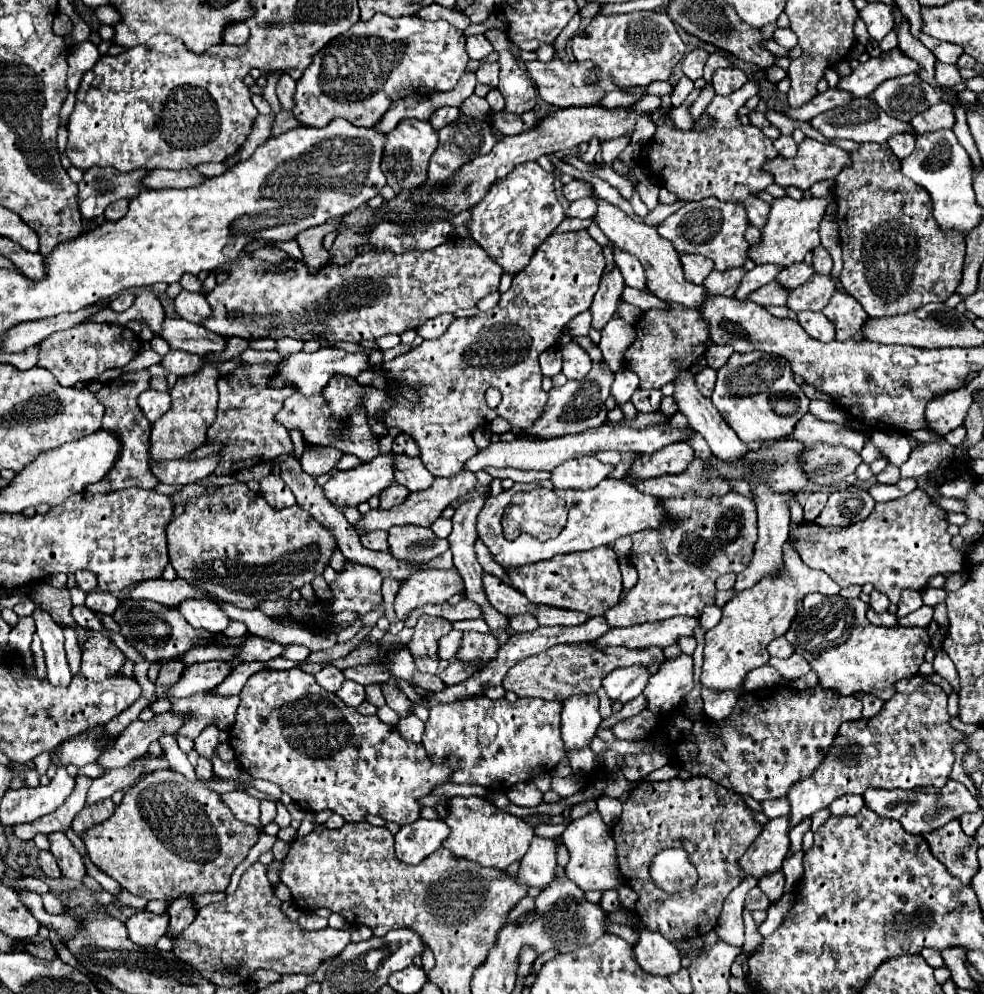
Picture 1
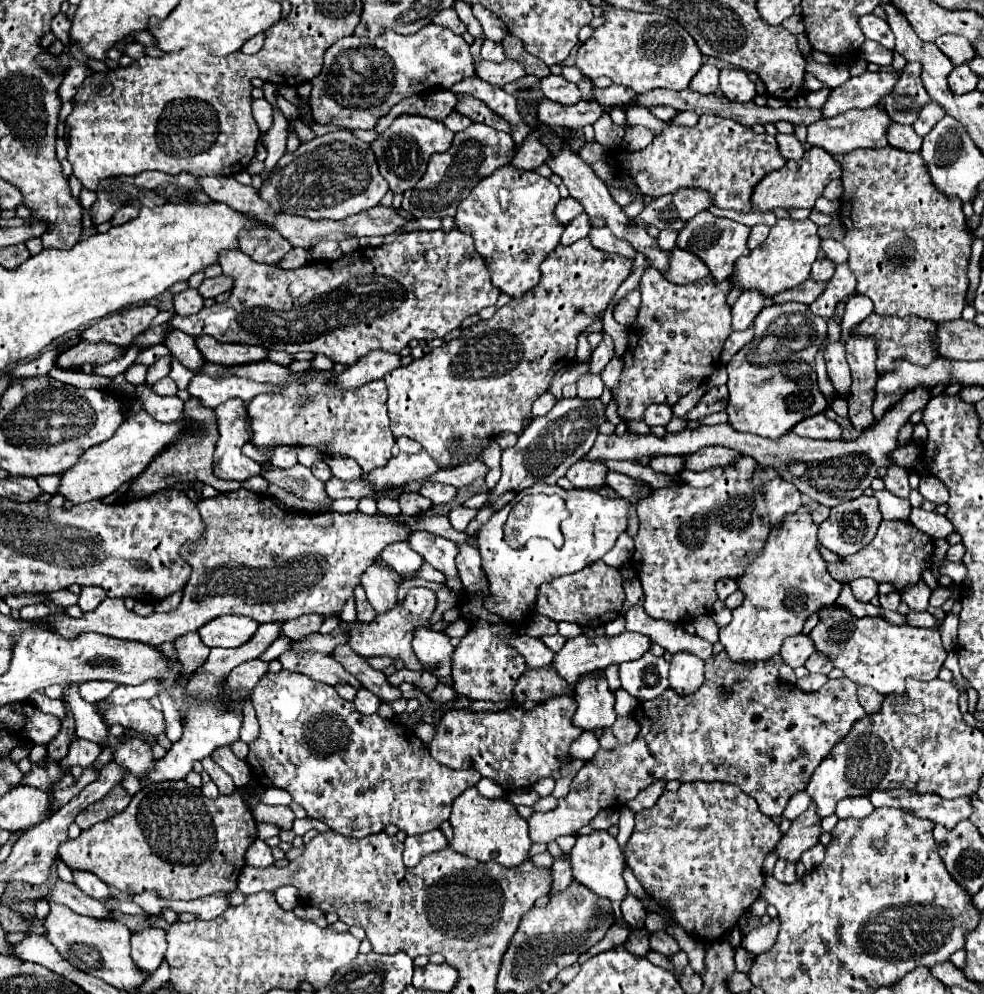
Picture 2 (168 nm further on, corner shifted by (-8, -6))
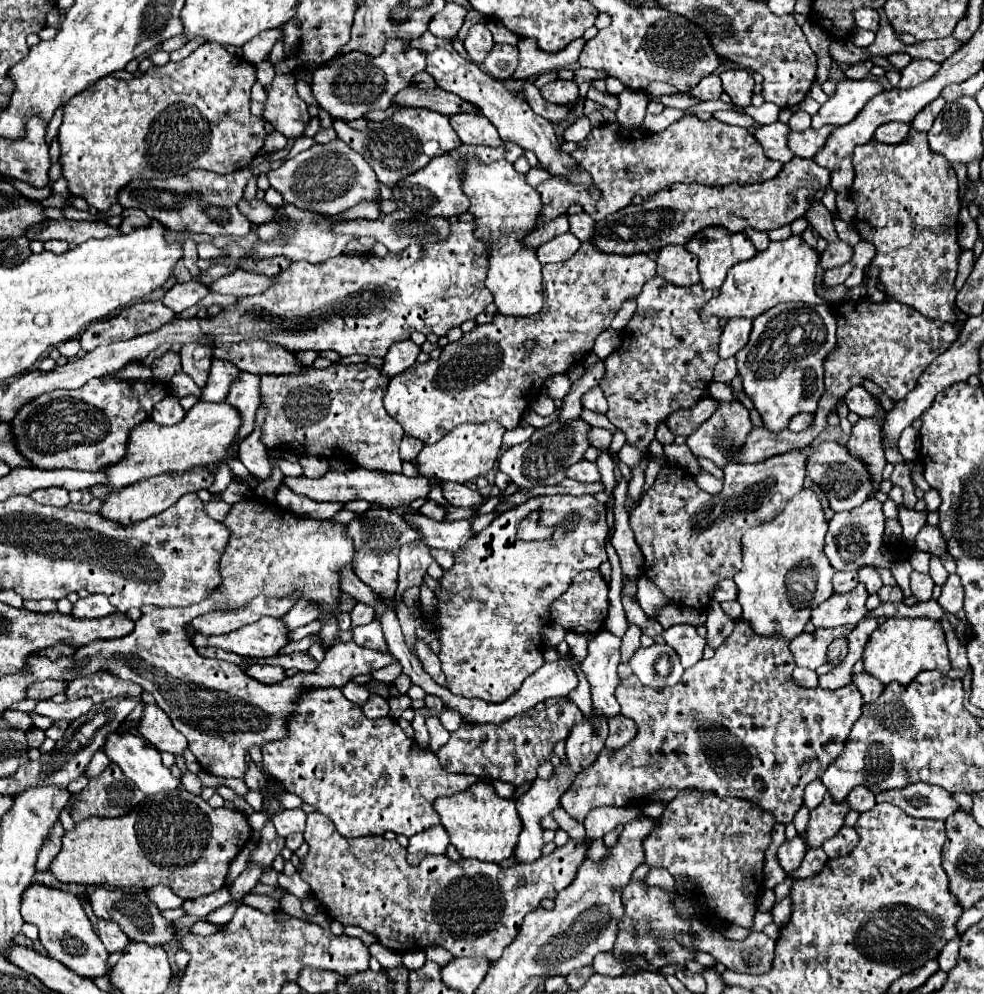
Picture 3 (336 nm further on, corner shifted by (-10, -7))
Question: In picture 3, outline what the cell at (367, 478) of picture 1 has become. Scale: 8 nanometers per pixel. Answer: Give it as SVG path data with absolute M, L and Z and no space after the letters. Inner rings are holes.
M486 421L480 425L458 425L436 445L424 447L412 463L424 477L438 477L444 481L466 483L470 479L486 475L494 467L502 449L504 431L506 429L496 421Z

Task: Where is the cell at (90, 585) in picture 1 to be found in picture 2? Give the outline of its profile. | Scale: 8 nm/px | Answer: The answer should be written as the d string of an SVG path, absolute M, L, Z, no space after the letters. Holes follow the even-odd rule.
M84 586L82 592L80 592L78 606L80 606L84 612L90 612L90 610L94 610L104 598L106 598L106 592L102 592L102 588L98 588L98 586Z

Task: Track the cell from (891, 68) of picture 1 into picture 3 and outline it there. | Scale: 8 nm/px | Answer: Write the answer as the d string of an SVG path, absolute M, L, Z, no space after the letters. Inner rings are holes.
M844 79L836 83L836 93L830 95L830 99L812 117L812 127L820 129L824 125L846 125L872 97L880 93L884 93L884 87L878 81Z

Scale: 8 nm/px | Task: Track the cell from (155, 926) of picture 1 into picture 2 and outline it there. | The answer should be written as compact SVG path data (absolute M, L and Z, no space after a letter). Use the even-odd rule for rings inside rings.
M148 928L132 936L132 960L138 970L152 974L164 958L166 932L160 928Z

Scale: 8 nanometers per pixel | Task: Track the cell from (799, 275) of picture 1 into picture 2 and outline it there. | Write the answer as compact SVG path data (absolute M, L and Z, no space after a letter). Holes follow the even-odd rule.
M820 258L812 266L812 280L830 280L830 276L834 276L834 270L836 270L834 262L830 262L828 258Z

